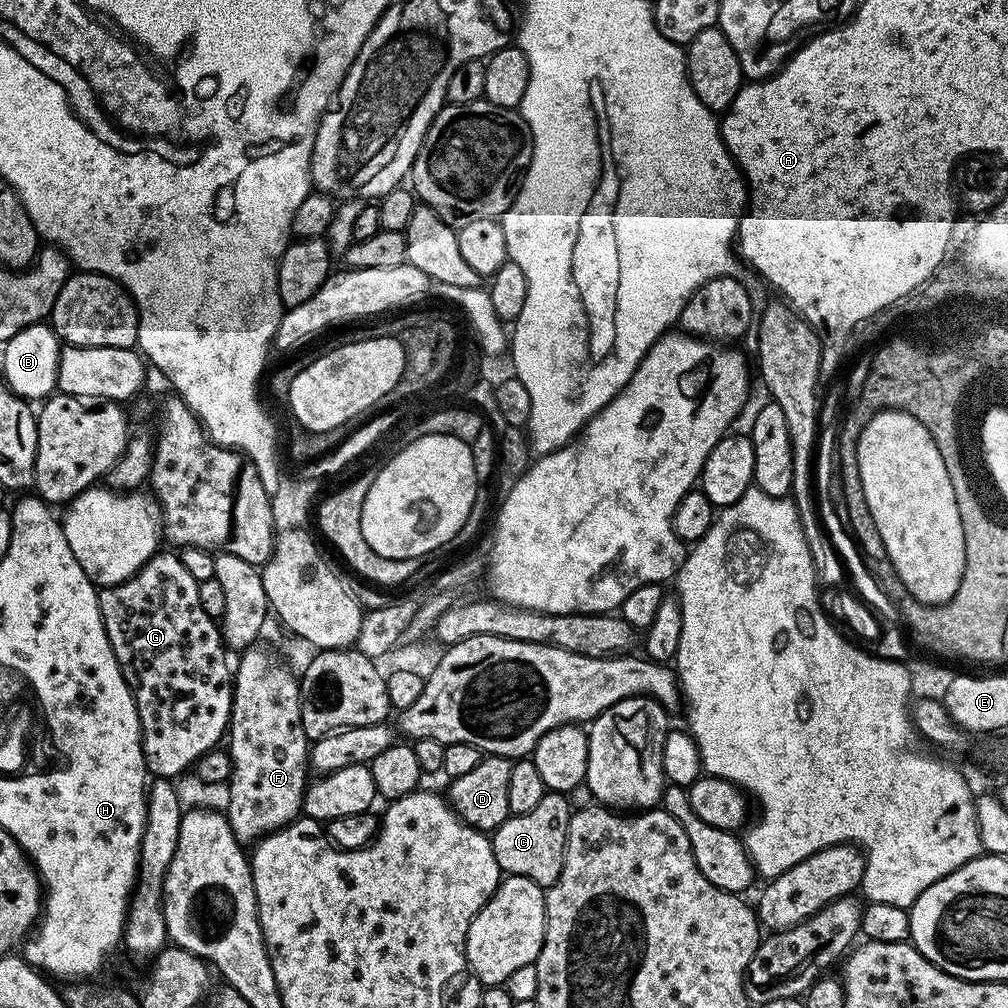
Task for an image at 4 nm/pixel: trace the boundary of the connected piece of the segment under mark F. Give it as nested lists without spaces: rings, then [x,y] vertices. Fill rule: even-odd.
[[[259,647],[243,649],[241,656],[244,657],[240,665],[235,665],[230,735],[226,740],[226,751],[232,758],[232,779],[226,785],[226,815],[236,839],[244,846],[278,828],[285,828],[297,819],[301,815],[304,790],[310,780],[310,741],[302,726],[300,680],[297,673],[295,676],[270,649]]]

